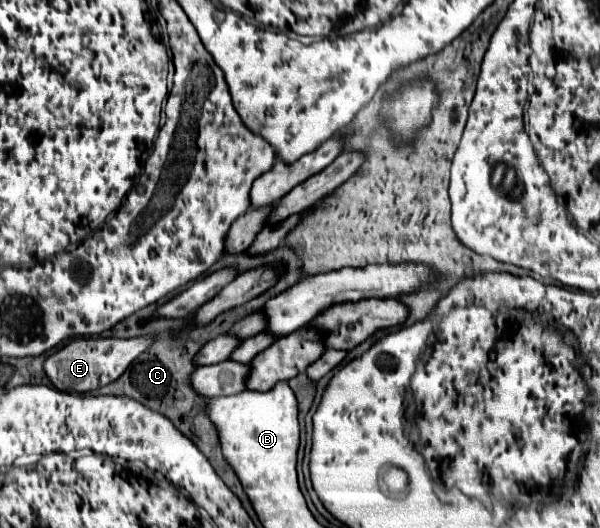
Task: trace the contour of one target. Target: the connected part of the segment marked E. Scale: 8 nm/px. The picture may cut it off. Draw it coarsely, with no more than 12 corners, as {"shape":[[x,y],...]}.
{"shape":[[82,337],[50,355],[68,393],[116,381],[154,337]]}

